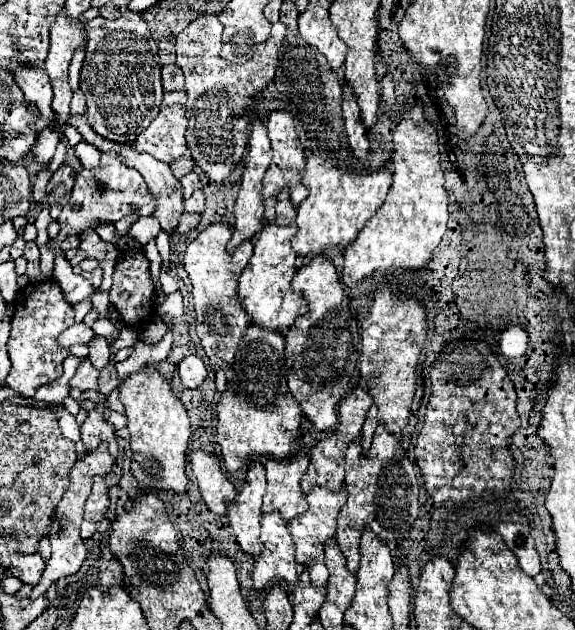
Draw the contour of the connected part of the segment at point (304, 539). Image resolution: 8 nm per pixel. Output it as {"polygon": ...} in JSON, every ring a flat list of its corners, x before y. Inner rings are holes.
{"polygon":[[315,487,311,493,304,494,307,503,309,503,309,509,307,513,299,515,297,519,289,521,287,527,289,527,289,533,293,535,293,541,295,541,295,547,297,547,297,553,295,553,295,561,299,565,303,565,309,575,311,575,311,583,317,585,317,587,325,587,327,585,327,567,325,567,325,555,323,555,323,545,327,539,335,537,335,527,337,527,337,517,339,517,339,511,341,507,345,505,345,499,347,499,347,491,341,489,341,491,329,491,327,487]]}

